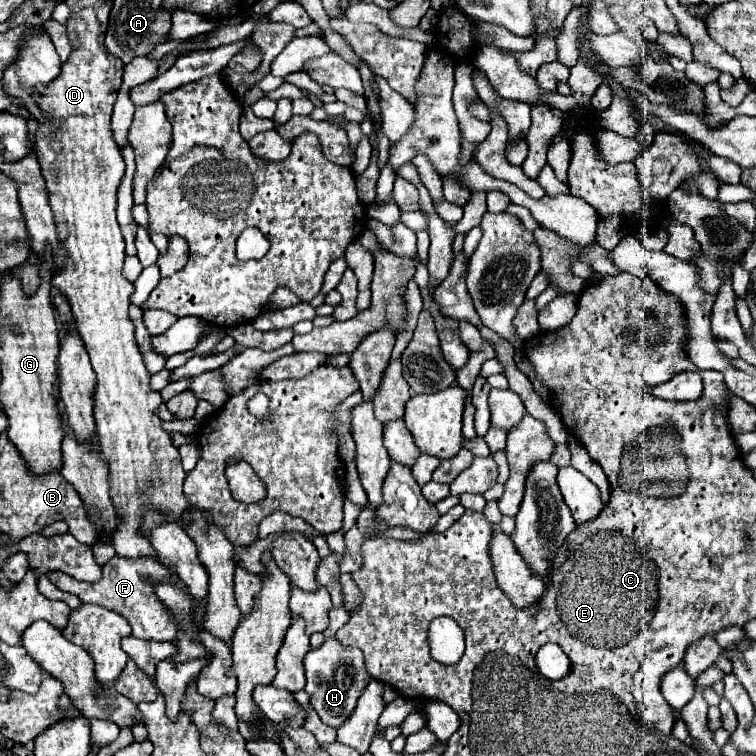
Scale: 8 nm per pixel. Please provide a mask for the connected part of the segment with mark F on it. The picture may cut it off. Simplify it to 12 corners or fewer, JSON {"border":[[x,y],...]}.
{"border":[[113,556],[93,584],[49,572],[59,590],[121,614],[133,636],[173,640],[177,624],[153,580],[169,570],[151,558]]}

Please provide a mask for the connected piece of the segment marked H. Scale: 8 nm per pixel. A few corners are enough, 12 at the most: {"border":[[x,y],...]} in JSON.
{"border":[[327,638],[305,656],[305,692],[339,728],[371,682],[363,652]]}

